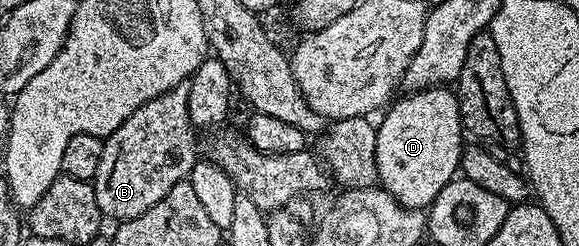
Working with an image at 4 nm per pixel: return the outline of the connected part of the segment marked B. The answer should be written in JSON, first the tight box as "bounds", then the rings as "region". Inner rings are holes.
{"bounds":[92,83,196,223],"region":[[[183,83],[144,103],[103,140],[104,155],[100,155],[100,167],[96,167],[92,182],[103,218],[115,217],[118,223],[136,219],[160,203],[176,183],[189,178],[196,160],[196,129],[188,115],[188,89],[189,84]]]}

